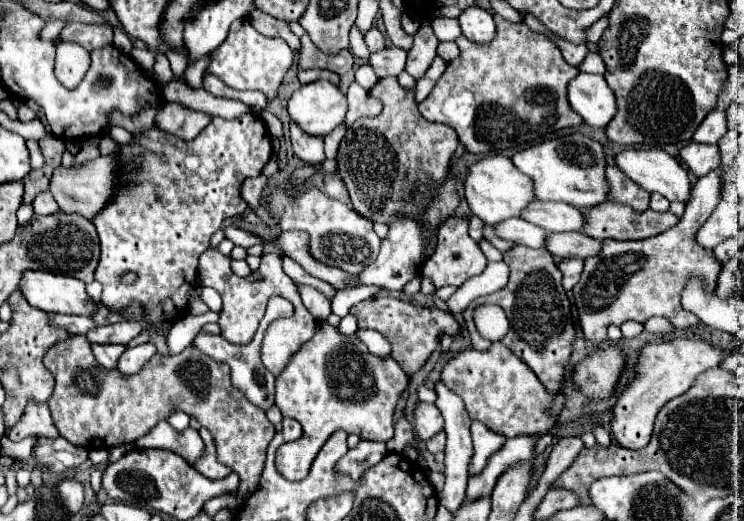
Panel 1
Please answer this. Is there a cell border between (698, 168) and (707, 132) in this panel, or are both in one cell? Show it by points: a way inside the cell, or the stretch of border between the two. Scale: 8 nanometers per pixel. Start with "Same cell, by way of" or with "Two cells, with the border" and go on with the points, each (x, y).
Two cells, with the border (692, 141), (701, 144), (718, 145)

